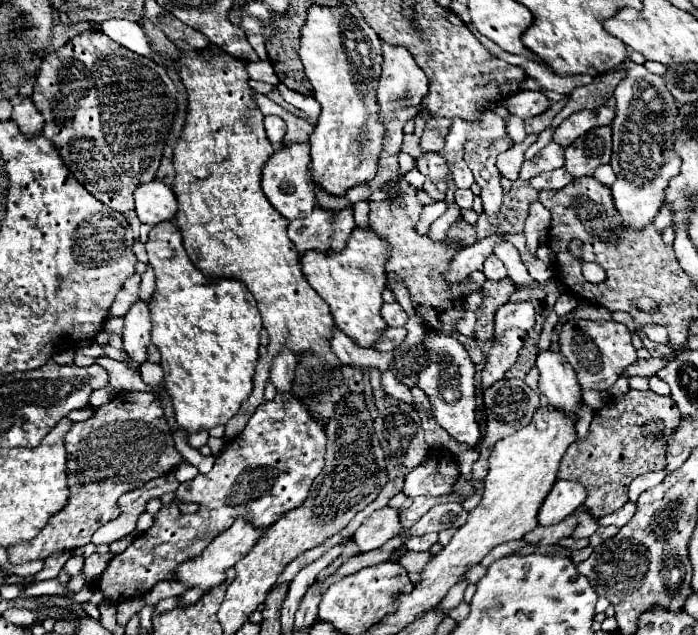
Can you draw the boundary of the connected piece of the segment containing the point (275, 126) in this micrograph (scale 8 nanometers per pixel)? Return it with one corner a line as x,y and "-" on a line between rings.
270,115
270,117
264,117
264,129
266,129
266,135
268,135
268,141
278,147
284,139
284,133
286,133
286,121
282,117
276,117
276,115

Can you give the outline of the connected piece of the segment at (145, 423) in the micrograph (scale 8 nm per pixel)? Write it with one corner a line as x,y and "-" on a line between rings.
122,391
98,407
90,419
74,423
64,439
68,451
68,505
52,515
52,521
48,521
36,539
20,541
20,545
6,549
8,561
22,565
46,559
56,551
72,551
90,543
92,533
100,525
120,515
120,505
116,505
120,495
148,483
152,477
170,473
184,461
174,447
172,435
162,435
168,431
160,401
154,393
146,391

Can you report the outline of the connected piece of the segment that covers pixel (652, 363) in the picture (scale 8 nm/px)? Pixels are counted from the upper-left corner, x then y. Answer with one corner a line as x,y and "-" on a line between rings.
650,357
650,359
638,359
638,361
634,361
624,373
622,373
622,377
632,377
632,375
640,375
640,377
650,377
650,375
654,375
660,367
666,367
668,363
672,361
672,357
668,359
668,361
664,361
664,359
658,359
658,357

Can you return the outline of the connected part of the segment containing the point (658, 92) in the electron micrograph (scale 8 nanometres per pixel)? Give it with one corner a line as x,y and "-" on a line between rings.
630,59
624,61
624,67
626,77
614,91
616,117
612,121
614,147
610,165
616,173
616,181
610,189
624,229
640,231
658,215
670,177
680,173
682,161
674,153
672,141
668,139
674,129
678,107
660,75
650,73
644,65
638,65

